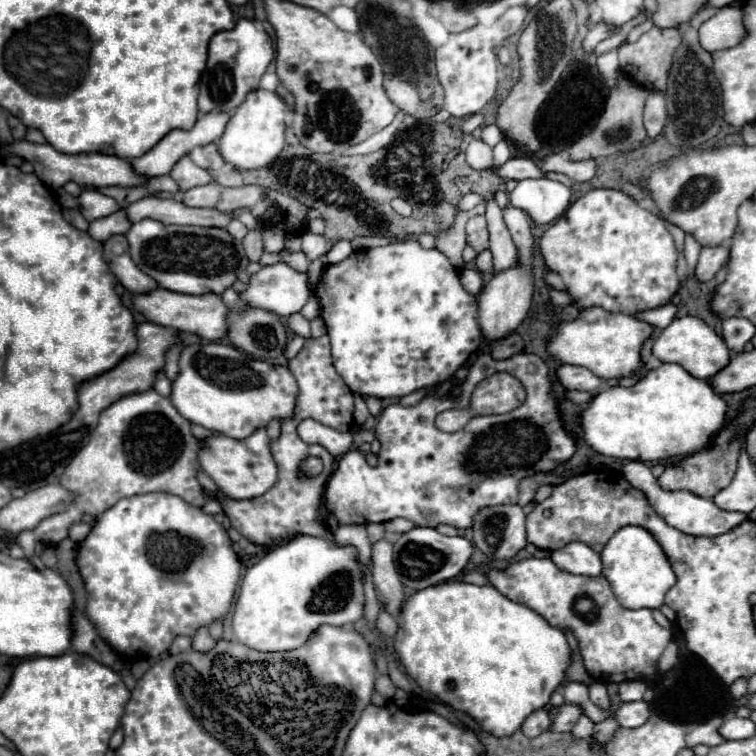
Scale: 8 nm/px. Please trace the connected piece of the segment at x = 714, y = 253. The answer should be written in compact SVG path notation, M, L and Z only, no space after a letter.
M704 247L696 265L696 277L700 281L712 281L716 273L730 263L730 249L720 247Z

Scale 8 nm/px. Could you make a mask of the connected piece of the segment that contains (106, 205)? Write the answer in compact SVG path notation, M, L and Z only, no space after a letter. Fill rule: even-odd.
M82 191L78 195L78 205L80 205L80 213L84 215L86 221L108 217L120 209L120 205L112 197L104 195L100 191Z

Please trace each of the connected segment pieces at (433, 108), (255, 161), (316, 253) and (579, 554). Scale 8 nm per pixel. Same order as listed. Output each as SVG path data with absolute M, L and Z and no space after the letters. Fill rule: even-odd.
M390 77L384 81L384 89L390 97L392 103L396 103L404 113L416 117L416 119L426 119L426 117L434 117L440 109L442 109L442 89L440 85L436 85L436 93L430 101L422 101L418 97L418 91L414 89L414 85L398 79L398 77Z
M254 89L248 93L246 101L236 109L226 125L226 131L218 143L222 157L232 163L236 169L260 169L270 165L284 147L284 131L286 131L286 113L290 107L276 91Z
M304 233L304 235L302 235L302 251L306 253L306 257L308 257L310 261L314 261L314 259L326 255L328 243L326 243L326 239L324 239L322 235Z
M568 543L566 547L556 549L550 555L550 559L568 573L588 575L588 577L602 575L602 557L584 543Z

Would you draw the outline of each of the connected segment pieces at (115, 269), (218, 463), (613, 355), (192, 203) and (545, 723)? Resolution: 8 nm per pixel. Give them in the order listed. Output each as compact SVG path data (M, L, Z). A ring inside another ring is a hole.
M112 235L104 243L104 259L110 265L110 271L128 291L146 293L158 287L158 283L150 279L146 273L142 273L130 259L130 251L124 235Z
M258 429L254 435L242 441L218 433L214 437L204 439L204 443L206 443L206 449L198 453L200 467L206 475L214 479L220 491L228 495L230 499L242 501L242 499L260 497L276 483L278 471L276 471L276 463L270 451L270 437L266 435L266 429Z
M592 307L580 311L574 321L560 321L548 349L562 363L586 367L602 379L622 379L648 371L642 361L642 345L654 335L654 331L656 329L650 323L636 317Z
M210 183L204 187L192 187L184 191L182 203L186 203L186 207L214 207L218 197L220 197L220 185Z
M544 709L534 711L534 713L524 721L522 733L528 735L528 737L538 737L540 733L550 731L550 723L552 723L552 721L550 721L550 717L548 717L548 713L546 713Z

